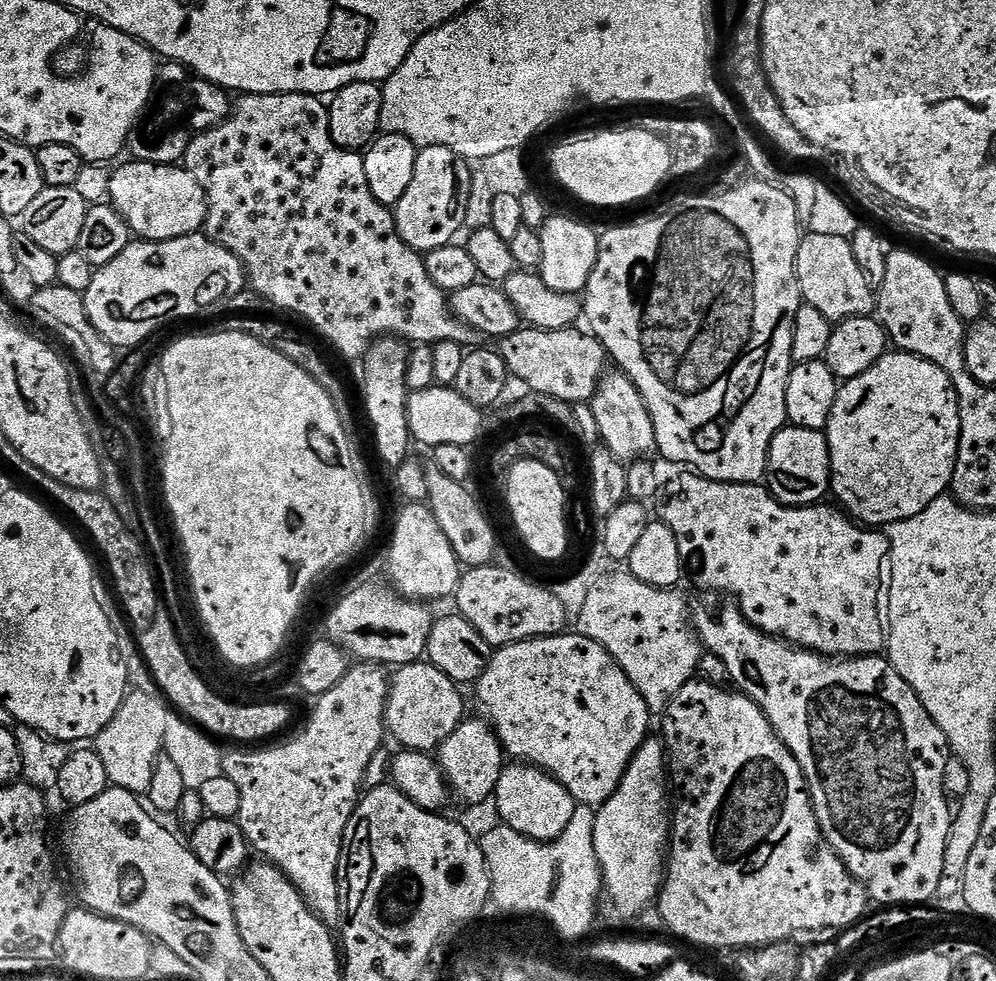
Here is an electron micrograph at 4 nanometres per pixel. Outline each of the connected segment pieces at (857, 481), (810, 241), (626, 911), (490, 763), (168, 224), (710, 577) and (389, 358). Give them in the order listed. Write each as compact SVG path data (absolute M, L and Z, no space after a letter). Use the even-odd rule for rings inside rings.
M889 350L884 353L883 358L874 362L874 366L870 366L870 370L866 370L866 374L858 374L858 378L843 381L839 385L834 410L828 419L826 435L830 450L830 462L832 463L830 492L833 497L836 495L840 499L838 501L839 507L849 517L855 518L864 526L887 526L902 522L906 518L914 518L914 514L922 514L922 510L926 510L926 506L930 506L930 502L945 495L952 483L954 466L958 458L958 446L960 445L960 403L952 388L952 379L941 368L934 366L934 362L926 362L909 352Z
M811 231L801 235L796 273L803 303L826 314L828 320L839 322L855 316L872 316L876 311L877 293L862 275L854 258L851 239Z
M649 738L645 740L644 745L634 754L634 758L629 762L628 769L624 772L622 782L614 790L614 794L609 800L599 805L596 812L596 821L594 822L594 850L600 863L600 877L603 880L602 903L598 908L598 916L601 921L605 920L609 924L609 929L620 930L623 924L628 924L648 903L655 901L660 895L660 889L664 883L664 874L666 871L666 849L670 844L670 812L666 807L664 809L664 784L666 788L666 753L664 750L664 741L660 738Z
M483 718L465 719L457 726L454 734L440 743L438 763L444 771L447 787L452 788L468 804L480 804L491 797L498 786L498 778L506 766L506 753L491 724Z
M132 160L113 171L110 178L107 199L122 219L128 224L128 231L141 241L173 240L183 236L195 236L204 227L204 219L208 213L206 194L202 186L198 186L198 178L190 174L188 169L174 164L151 164L141 160Z
M680 470L677 476L665 479L662 491L658 496L660 502L659 523L670 526L674 530L674 538L678 538L678 550L681 556L691 558L700 556L700 580L705 589L727 594L735 600L742 614L758 630L770 636L779 636L781 640L806 648L809 652L817 652L819 656L847 658L849 656L875 656L886 648L886 620L882 615L882 581L886 576L886 561L890 556L890 541L883 531L869 530L861 526L855 519L849 518L839 507L827 508L821 502L811 506L789 506L781 504L767 487L760 484L723 484L720 480L707 480L698 472Z
M381 337L373 341L366 356L364 364L364 404L368 418L374 428L374 438L381 458L395 466L404 463L409 455L408 444L411 436L408 428L408 393L410 391L406 382L406 366L411 349L399 337Z

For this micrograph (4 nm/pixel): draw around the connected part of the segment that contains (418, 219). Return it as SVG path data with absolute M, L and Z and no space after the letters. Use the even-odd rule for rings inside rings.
M430 146L417 151L414 178L406 194L394 206L396 229L414 251L421 254L430 250L438 250L438 246L446 246L457 239L456 236L464 228L466 218L466 202L470 198L473 169L469 161L464 160L454 150L446 150L446 146Z

